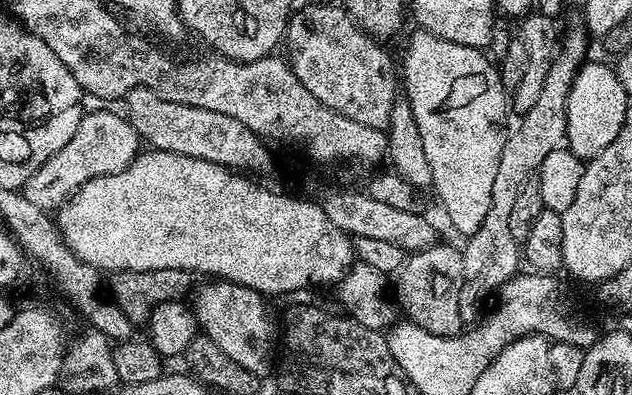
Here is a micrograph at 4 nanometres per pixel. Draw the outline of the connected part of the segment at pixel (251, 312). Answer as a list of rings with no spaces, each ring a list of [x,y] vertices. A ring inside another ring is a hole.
[[[207,281],[199,292],[196,290],[194,315],[202,334],[211,338],[213,345],[225,353],[241,369],[263,377],[267,370],[272,370],[271,354],[277,351],[277,327],[275,331],[275,315],[267,308],[268,300],[259,292],[245,285],[237,285],[226,281]]]

